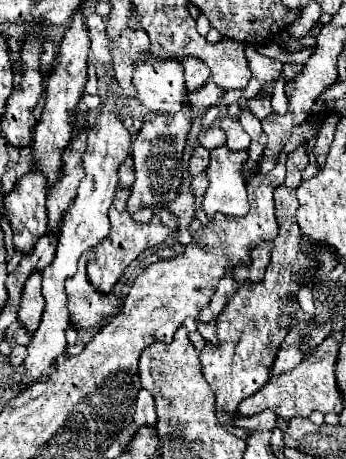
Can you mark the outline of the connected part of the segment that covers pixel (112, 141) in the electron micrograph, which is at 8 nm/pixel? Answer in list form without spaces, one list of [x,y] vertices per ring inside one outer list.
[[[107,91],[107,99],[103,107],[97,113],[95,125],[89,129],[89,141],[87,149],[83,155],[83,165],[85,165],[85,177],[77,189],[77,197],[63,215],[63,225],[59,233],[59,243],[57,243],[57,253],[51,261],[51,265],[43,271],[43,297],[45,297],[45,311],[39,329],[35,331],[33,339],[27,345],[27,359],[25,359],[25,379],[23,379],[23,389],[27,389],[31,383],[39,381],[41,377],[47,377],[53,369],[53,359],[65,353],[67,341],[65,341],[65,329],[69,327],[67,319],[67,297],[65,297],[65,279],[75,275],[77,271],[77,261],[79,257],[99,245],[101,241],[107,239],[109,233],[109,219],[107,211],[115,199],[117,191],[117,181],[119,181],[119,165],[125,161],[125,157],[131,151],[131,135],[125,129],[125,125],[119,119],[119,113],[115,109],[119,99],[117,91]]]

